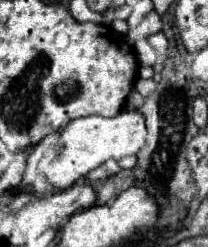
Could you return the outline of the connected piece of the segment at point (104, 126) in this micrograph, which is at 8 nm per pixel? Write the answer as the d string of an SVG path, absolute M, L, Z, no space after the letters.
M120 111L114 117L100 117L100 115L90 115L90 117L80 117L70 121L62 133L60 133L60 141L64 141L56 163L54 165L40 165L40 173L44 173L48 177L48 183L56 189L68 189L70 185L74 185L76 181L80 181L80 177L84 177L86 173L90 173L92 169L100 167L102 163L106 163L108 159L122 159L126 155L136 155L144 143L146 143L146 123L144 123L144 115L138 111Z

